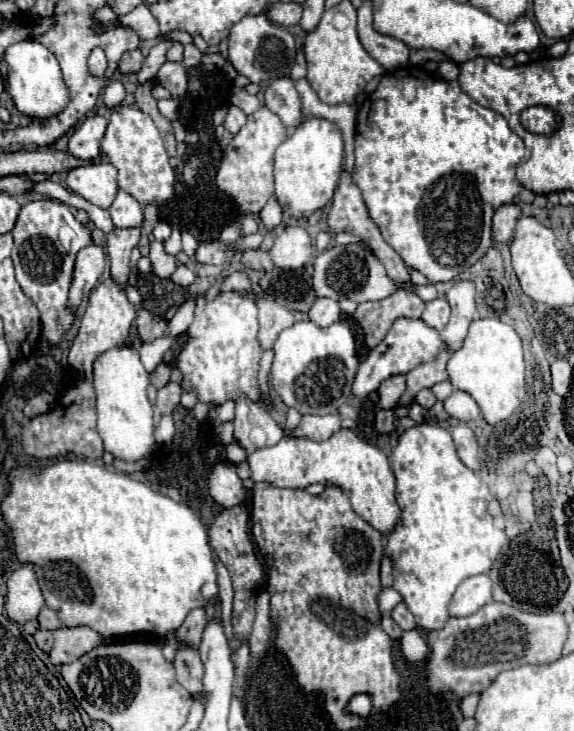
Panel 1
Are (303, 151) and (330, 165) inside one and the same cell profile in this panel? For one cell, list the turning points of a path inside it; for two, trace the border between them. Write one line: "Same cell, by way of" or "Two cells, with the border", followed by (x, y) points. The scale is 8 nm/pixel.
Same cell, by way of (320, 157)

